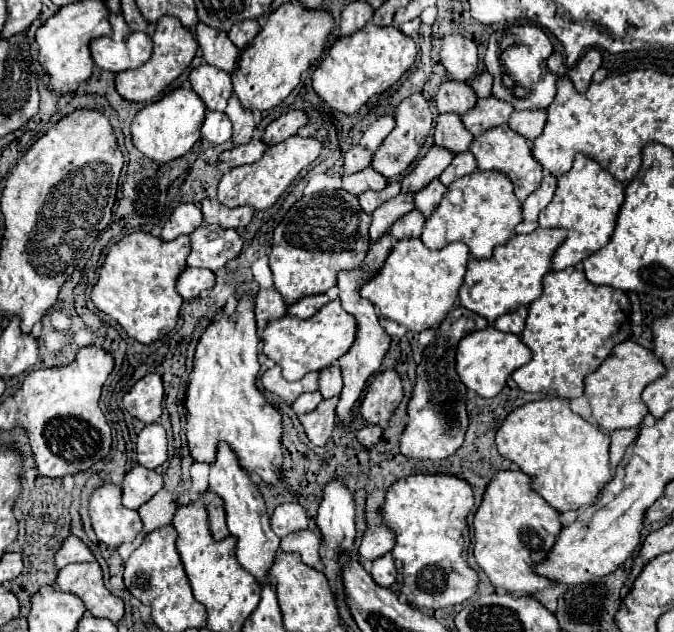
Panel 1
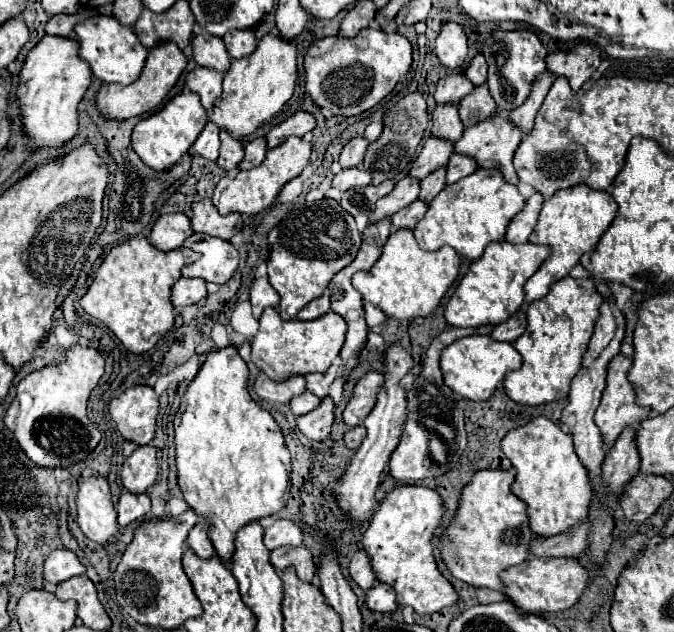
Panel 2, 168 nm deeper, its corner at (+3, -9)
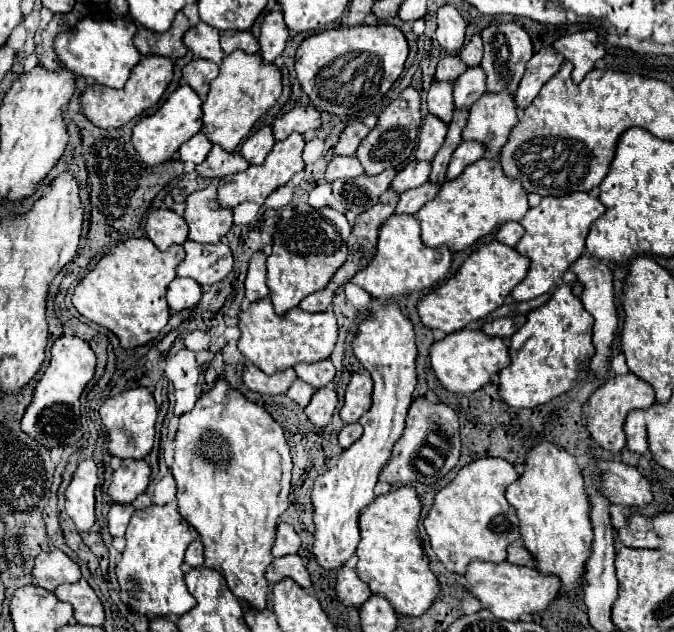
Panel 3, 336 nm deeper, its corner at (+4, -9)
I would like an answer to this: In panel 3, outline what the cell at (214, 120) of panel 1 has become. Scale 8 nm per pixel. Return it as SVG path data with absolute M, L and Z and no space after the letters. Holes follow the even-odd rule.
M198 132L196 136L192 136L188 142L180 146L180 160L190 164L202 164L210 148L212 148L212 142L208 140L208 136L204 132Z

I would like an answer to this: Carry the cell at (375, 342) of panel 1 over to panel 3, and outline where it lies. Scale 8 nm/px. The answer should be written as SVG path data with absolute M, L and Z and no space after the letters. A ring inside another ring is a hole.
M386 190L374 208L362 212L356 218L352 226L352 236L348 240L348 260L332 276L332 282L338 282L340 288L346 282L350 282L350 278L356 272L366 268L366 264L370 264L370 260L374 258L376 244L378 244L378 228L394 214L396 202L398 202L398 194Z

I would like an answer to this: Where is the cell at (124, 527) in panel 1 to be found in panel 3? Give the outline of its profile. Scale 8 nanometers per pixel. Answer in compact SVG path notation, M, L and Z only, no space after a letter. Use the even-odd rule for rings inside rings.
M82 460L66 488L66 512L80 532L88 532L96 524L96 486L98 470L94 460Z

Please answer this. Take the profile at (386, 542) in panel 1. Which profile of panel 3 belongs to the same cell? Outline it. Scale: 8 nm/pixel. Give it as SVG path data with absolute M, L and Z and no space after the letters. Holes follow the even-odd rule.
M342 566L338 570L338 576L336 576L336 592L338 592L338 598L346 606L360 606L372 594L370 588L366 588L366 582L362 582L358 578L356 570L350 568L350 566Z

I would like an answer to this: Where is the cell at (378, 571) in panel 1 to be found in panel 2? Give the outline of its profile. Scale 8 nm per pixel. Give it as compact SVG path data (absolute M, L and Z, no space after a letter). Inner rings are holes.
M377 584L367 592L367 608L379 614L393 614L399 604L395 600L395 590L389 584Z

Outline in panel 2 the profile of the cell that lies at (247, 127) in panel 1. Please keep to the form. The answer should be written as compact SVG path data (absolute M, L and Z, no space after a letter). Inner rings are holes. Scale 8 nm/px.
M221 132L221 148L219 148L219 158L217 158L217 166L225 172L231 172L239 166L239 162L243 160L243 144L241 140L231 138L227 132Z

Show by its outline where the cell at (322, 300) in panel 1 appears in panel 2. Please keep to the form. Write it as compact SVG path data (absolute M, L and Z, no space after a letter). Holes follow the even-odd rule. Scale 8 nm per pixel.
M319 296L319 298L315 298L315 300L311 300L307 306L303 306L301 308L301 312L297 314L297 318L299 320L313 320L313 318L319 318L319 316L323 316L325 312L329 312L331 310L331 304L329 304L329 296Z

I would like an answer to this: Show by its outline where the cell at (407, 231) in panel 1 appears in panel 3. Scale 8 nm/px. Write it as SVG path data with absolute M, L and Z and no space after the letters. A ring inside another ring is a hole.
M426 182L420 188L402 192L400 200L398 200L398 206L396 206L396 212L398 214L416 214L426 202L430 202L430 198L434 198L438 194L438 190L440 190L440 186L436 186L432 182Z

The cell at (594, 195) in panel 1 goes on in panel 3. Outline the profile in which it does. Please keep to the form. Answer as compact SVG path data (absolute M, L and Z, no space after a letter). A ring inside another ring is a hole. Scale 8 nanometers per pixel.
M572 192L562 198L542 198L540 206L530 208L522 218L526 234L516 244L516 250L526 254L532 264L528 276L512 290L512 298L518 302L534 300L562 282L562 274L584 252L584 242L590 226L604 214L604 204L588 192Z

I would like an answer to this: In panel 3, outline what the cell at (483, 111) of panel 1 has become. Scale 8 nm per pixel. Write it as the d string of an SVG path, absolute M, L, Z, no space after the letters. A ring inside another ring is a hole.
M468 68L456 82L454 82L454 104L460 110L470 110L474 102L486 92L486 74L482 68Z

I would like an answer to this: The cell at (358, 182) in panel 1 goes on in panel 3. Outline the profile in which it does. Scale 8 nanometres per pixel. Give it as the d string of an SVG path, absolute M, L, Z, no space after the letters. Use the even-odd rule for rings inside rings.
M336 156L326 168L328 182L340 180L340 178L354 178L354 176L362 176L362 174L364 174L364 168L356 156L348 156L348 158Z

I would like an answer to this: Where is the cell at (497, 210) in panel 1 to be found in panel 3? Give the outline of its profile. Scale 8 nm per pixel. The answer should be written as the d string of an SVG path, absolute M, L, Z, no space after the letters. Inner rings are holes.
M480 158L478 162L470 164L456 180L444 182L436 198L418 210L422 242L432 248L446 244L452 252L466 250L482 236L492 234L494 228L500 228L506 222L520 222L530 208L526 196L526 190L502 172L502 166L496 158Z

